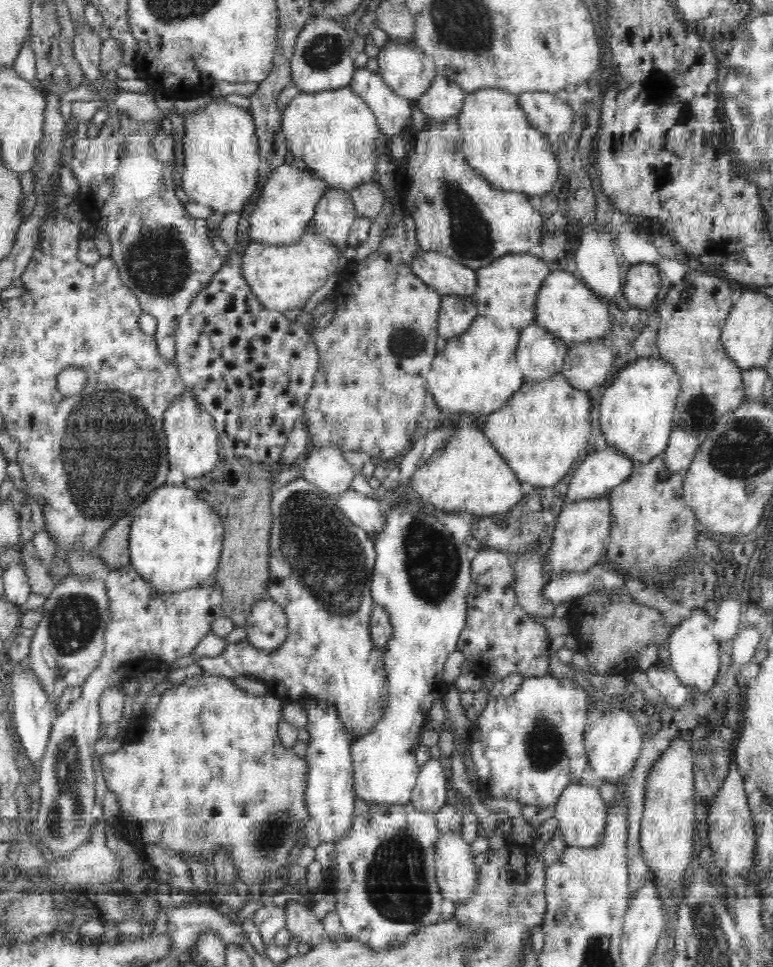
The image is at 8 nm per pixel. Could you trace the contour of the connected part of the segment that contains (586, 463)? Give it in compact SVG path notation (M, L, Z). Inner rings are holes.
M611 447L601 452L590 449L574 467L566 502L606 499L611 490L629 480L634 467L625 455Z

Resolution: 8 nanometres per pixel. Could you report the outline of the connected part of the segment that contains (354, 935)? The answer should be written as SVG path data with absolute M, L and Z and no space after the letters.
M357 799L357 802L354 804L353 830L350 831L350 834L345 836L344 839L332 842L334 843L334 847L336 847L336 866L332 868L332 876L329 876L328 872L324 880L330 892L333 893L335 890L337 891L336 913L338 913L340 917L340 923L342 923L342 927L344 927L344 933L346 933L348 940L361 941L377 950L390 948L394 945L403 944L403 942L407 940L407 937L410 936L411 933L414 933L416 929L426 928L427 925L438 924L440 921L451 919L457 907L441 894L435 873L436 865L434 865L434 860L437 856L436 843L440 835L441 832L437 825L437 816L435 813L427 813L425 810L418 809L410 802L401 805L387 805L386 803L379 805L378 803L370 803L370 801L367 800Z

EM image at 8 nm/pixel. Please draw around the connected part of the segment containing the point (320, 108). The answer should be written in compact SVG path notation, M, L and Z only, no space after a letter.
M348 85L315 93L301 92L282 111L282 133L286 139L286 150L304 160L314 176L322 177L334 189L350 190L358 185L375 180L378 164L376 140L381 134L373 109Z

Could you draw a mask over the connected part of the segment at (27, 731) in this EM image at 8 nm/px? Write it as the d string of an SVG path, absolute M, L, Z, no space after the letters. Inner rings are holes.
M25 661L15 664L14 674L11 676L12 697L10 700L12 702L11 709L14 712L13 728L16 728L16 734L20 738L28 760L32 762L33 766L39 766L50 740L52 716L54 716L55 707L47 699L46 692L43 688L39 686L38 682L35 682L35 676L31 674L30 670L27 670L27 667L23 663Z

